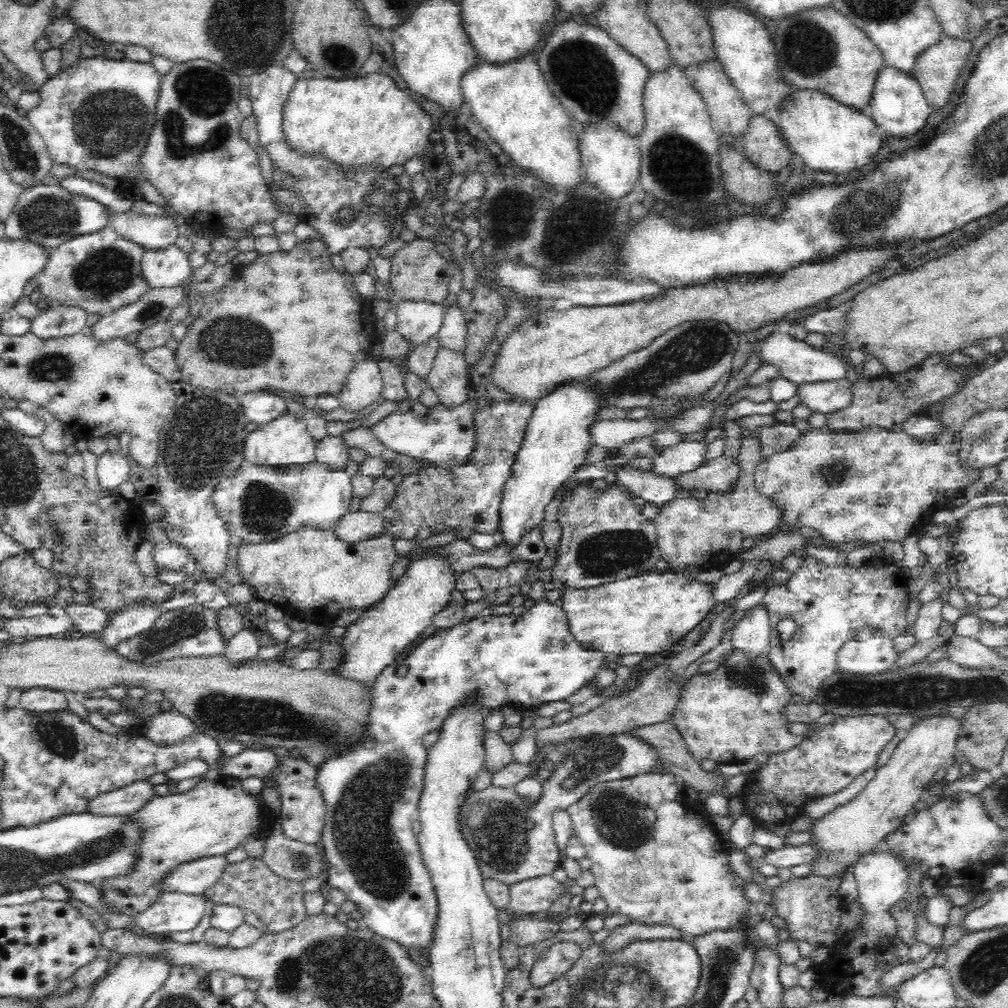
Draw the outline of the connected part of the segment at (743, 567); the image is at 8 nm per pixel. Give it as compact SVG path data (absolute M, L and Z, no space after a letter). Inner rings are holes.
M748 559L741 561L740 568L733 573L720 578L714 586L714 598L717 603L723 606L733 603L738 591L743 590L746 584L752 580L752 576L758 572L760 566L758 559Z

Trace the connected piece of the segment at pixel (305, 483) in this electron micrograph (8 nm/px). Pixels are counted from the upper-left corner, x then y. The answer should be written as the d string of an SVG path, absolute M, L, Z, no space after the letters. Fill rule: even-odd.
M317 460L303 465L289 465L284 469L245 464L232 478L228 478L216 486L213 502L234 539L240 537L243 543L266 542L278 538L280 535L288 534L298 526L318 527L318 529L324 530L334 529L339 518L348 513L353 497L352 477L346 470L329 469Z

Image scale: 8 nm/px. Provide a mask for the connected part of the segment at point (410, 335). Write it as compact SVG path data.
M399 299L396 308L397 331L413 346L424 342L429 336L436 336L442 320L441 303L414 303Z

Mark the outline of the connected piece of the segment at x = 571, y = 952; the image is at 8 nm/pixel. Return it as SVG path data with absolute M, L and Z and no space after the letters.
M559 943L540 953L530 970L530 985L542 989L561 978L580 958L581 949L576 944Z

